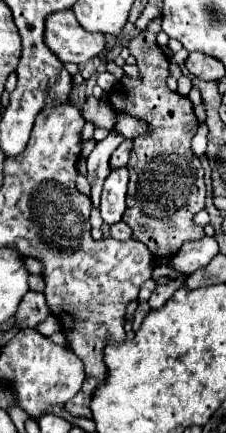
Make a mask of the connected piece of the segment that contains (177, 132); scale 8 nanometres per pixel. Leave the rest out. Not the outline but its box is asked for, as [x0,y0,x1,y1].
[109,17,205,261]

